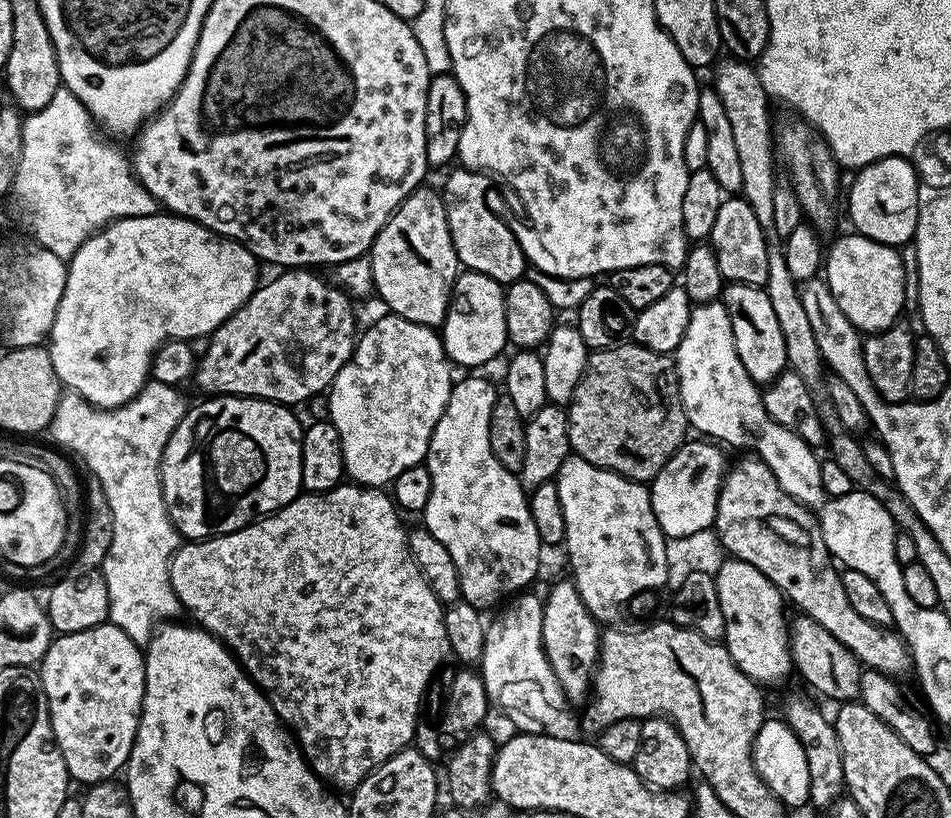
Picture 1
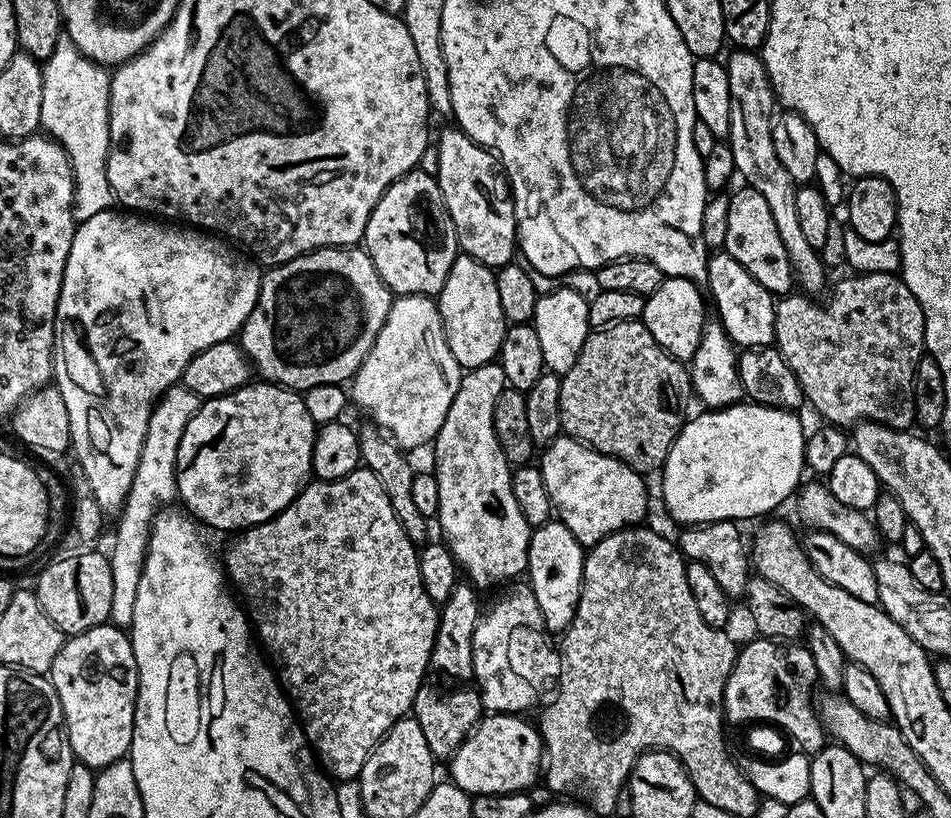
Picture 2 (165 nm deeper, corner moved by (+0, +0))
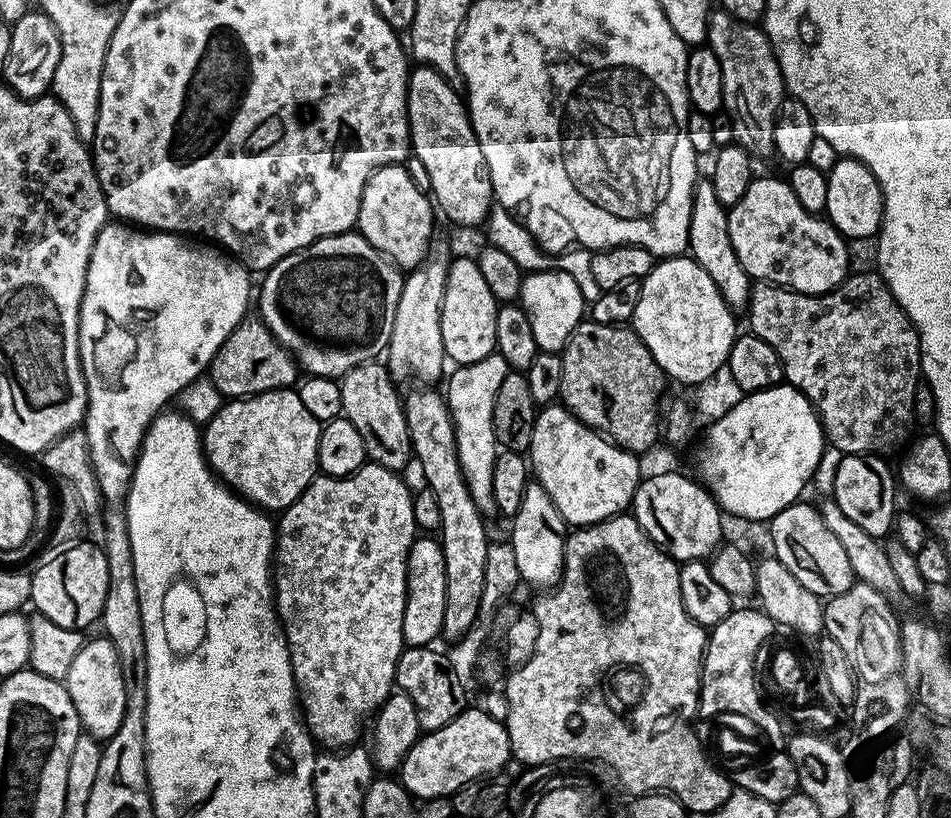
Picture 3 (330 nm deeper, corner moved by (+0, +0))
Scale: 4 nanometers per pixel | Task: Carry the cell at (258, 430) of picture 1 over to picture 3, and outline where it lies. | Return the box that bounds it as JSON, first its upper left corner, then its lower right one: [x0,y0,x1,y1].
[202,388,322,510]

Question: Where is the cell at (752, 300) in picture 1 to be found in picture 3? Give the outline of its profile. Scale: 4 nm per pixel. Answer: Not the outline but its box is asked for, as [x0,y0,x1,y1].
[688,179,753,310]

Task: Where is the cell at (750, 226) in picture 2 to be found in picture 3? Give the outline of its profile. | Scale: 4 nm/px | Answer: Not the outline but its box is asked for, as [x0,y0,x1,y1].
[728,175,850,296]

